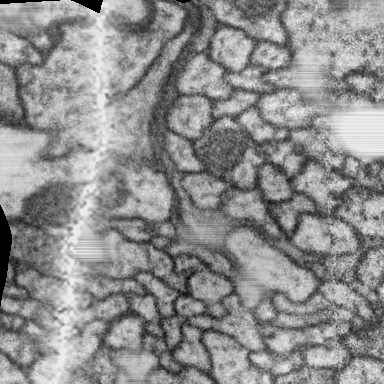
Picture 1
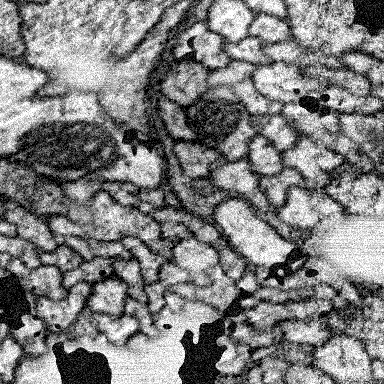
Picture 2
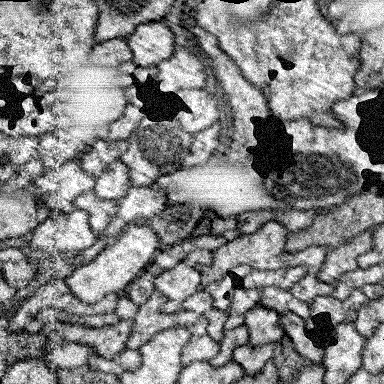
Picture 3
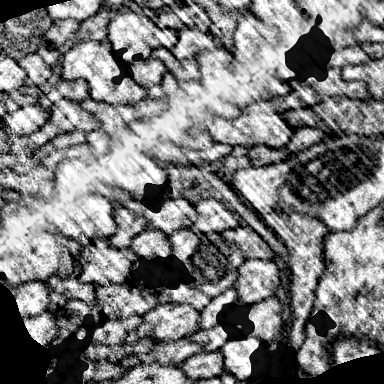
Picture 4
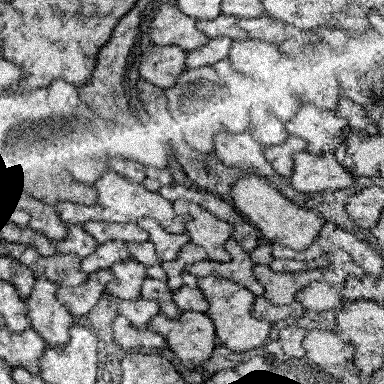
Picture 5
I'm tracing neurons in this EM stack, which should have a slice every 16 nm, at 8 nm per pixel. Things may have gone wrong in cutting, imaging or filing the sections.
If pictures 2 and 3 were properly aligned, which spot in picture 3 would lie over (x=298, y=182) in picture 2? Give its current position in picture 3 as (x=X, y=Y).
(x=77, y=206)

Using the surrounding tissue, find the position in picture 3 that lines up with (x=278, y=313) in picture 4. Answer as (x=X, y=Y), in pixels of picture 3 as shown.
(x=201, y=70)

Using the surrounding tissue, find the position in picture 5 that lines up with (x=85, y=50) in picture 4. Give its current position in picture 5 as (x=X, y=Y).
(x=240, y=340)

